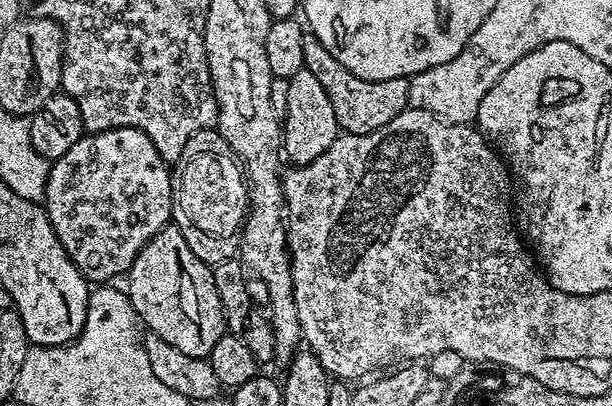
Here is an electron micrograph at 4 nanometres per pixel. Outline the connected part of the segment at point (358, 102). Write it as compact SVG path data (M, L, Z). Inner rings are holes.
M306 34L303 38L304 68L327 90L327 98L331 98L331 110L335 110L338 129L355 134L367 134L371 130L379 130L379 126L387 126L391 118L405 111L409 95L409 83L404 76L396 76L390 80L364 80L351 70L343 67L336 58L319 42L315 34Z

